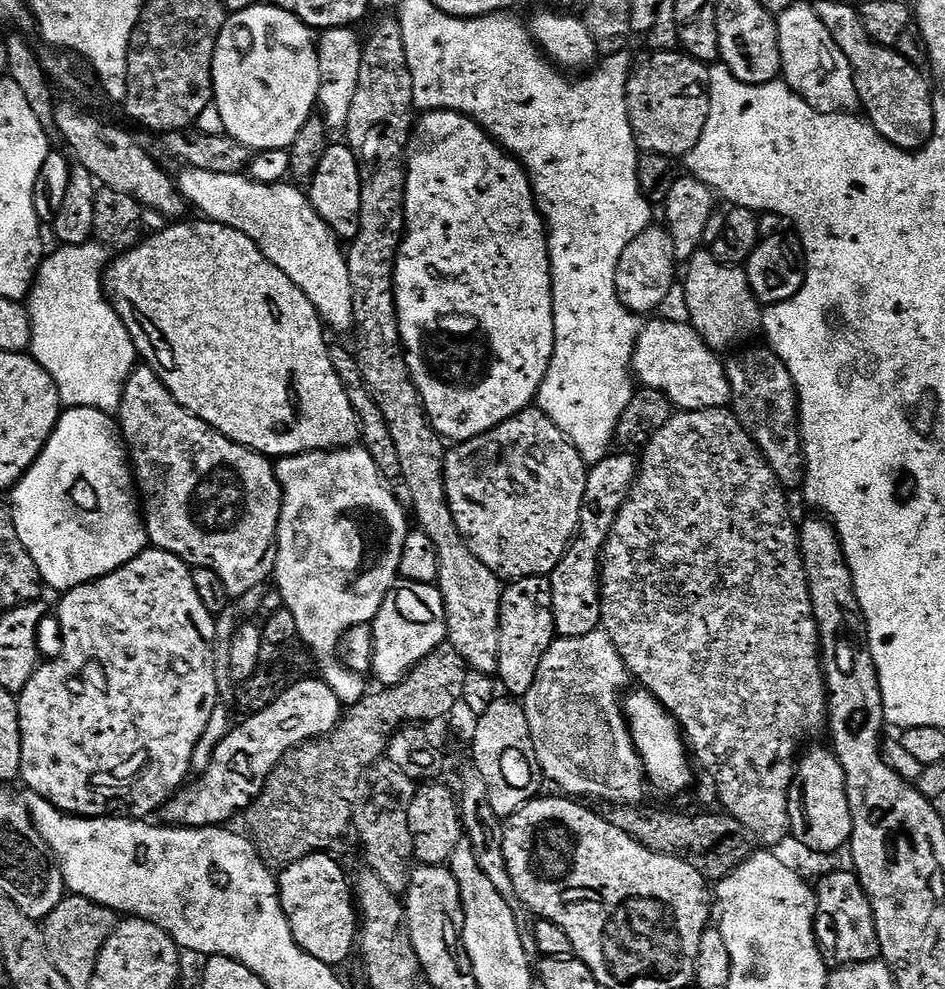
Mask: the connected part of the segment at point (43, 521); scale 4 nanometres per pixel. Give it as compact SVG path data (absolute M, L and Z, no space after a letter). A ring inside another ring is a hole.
M97 408L61 411L60 421L40 451L40 457L14 485L10 495L12 521L18 530L18 538L40 571L41 581L47 587L49 584L57 588L57 593L63 594L109 576L149 547L148 529L144 527L142 504L138 499L127 447L117 421L109 413L99 412Z

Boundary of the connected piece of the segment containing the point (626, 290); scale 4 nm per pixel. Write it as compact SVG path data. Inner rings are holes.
M650 226L622 250L622 258L618 258L616 267L616 293L625 308L637 314L652 312L672 292L672 283L677 283L676 267L678 261L672 245L672 236L667 227Z

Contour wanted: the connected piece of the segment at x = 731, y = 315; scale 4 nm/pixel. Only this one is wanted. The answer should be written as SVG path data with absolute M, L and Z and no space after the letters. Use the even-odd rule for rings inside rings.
M708 250L693 252L692 257L686 261L686 268L688 273L685 276L683 273L682 284L684 280L684 308L688 311L687 323L692 325L704 344L717 354L724 354L727 348L736 348L739 344L747 345L749 343L747 340L755 332L757 335L762 328L762 305L750 286L747 271L740 266L723 264Z

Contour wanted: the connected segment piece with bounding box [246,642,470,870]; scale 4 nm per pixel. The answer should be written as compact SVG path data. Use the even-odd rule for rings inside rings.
M445 642L440 647L435 648L429 656L418 667L413 668L408 676L401 684L393 684L391 686L381 687L380 692L376 692L373 696L368 696L365 700L360 700L352 709L345 711L340 717L340 722L337 724L334 731L329 732L326 736L320 736L317 740L307 740L305 744L299 744L297 748L291 748L287 754L278 762L278 766L274 766L274 770L266 778L266 782L262 786L262 790L258 794L258 798L251 804L246 813L246 819L248 819L248 829L246 829L247 835L250 837L255 849L258 850L259 856L262 858L265 865L273 870L280 870L288 867L289 864L295 861L300 861L306 856L310 856L315 852L322 852L331 849L331 844L343 834L344 831L349 831L352 823L352 810L354 801L357 799L358 793L362 788L362 781L369 768L373 764L377 763L387 753L388 744L392 740L392 737L397 732L401 731L405 726L416 726L421 722L427 722L429 720L443 720L451 717L451 712L455 710L456 706L461 703L463 682L466 680L466 676L470 671L467 664L465 664L462 654L458 654L458 650L454 650L451 644Z

